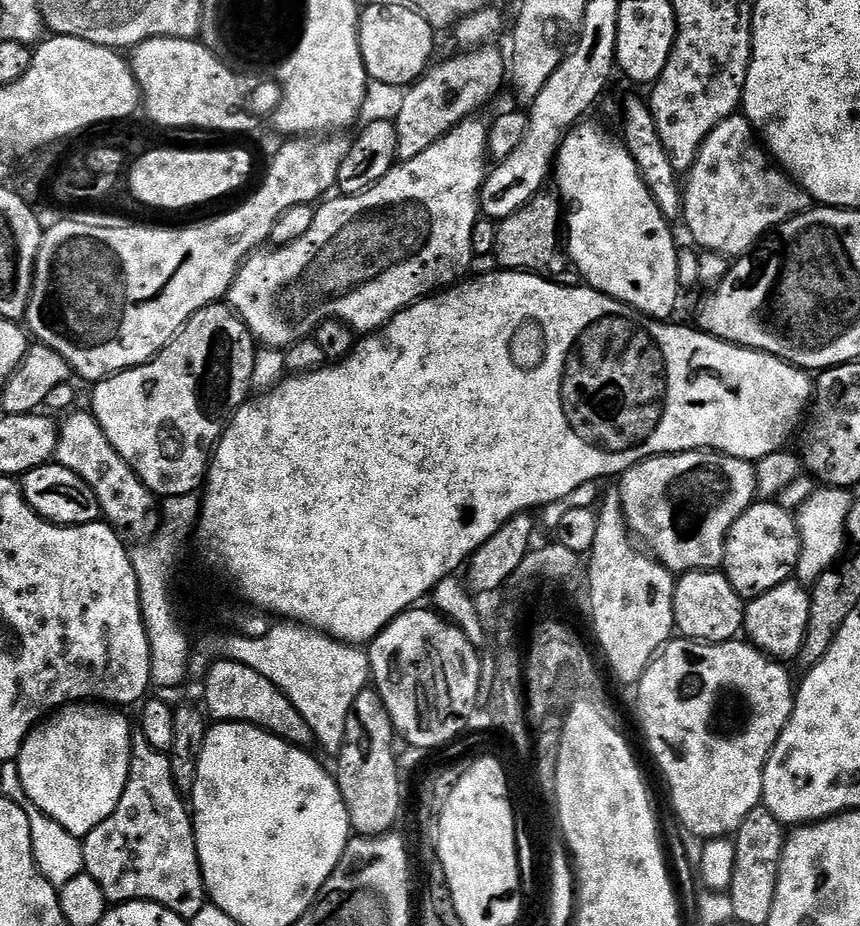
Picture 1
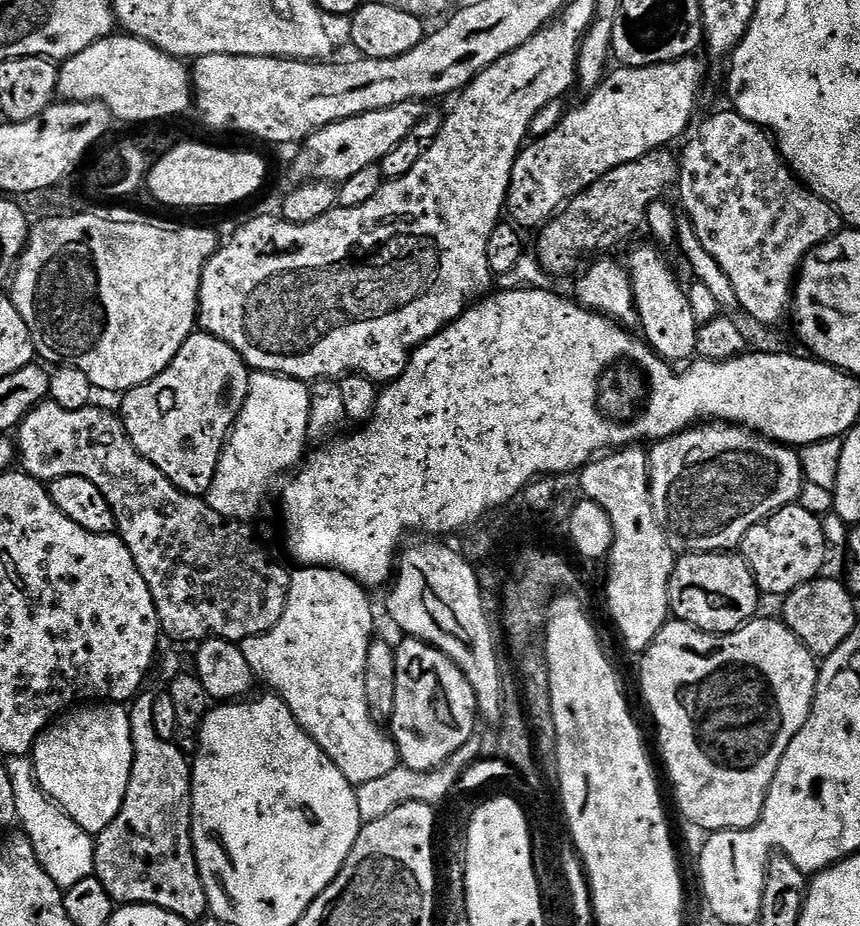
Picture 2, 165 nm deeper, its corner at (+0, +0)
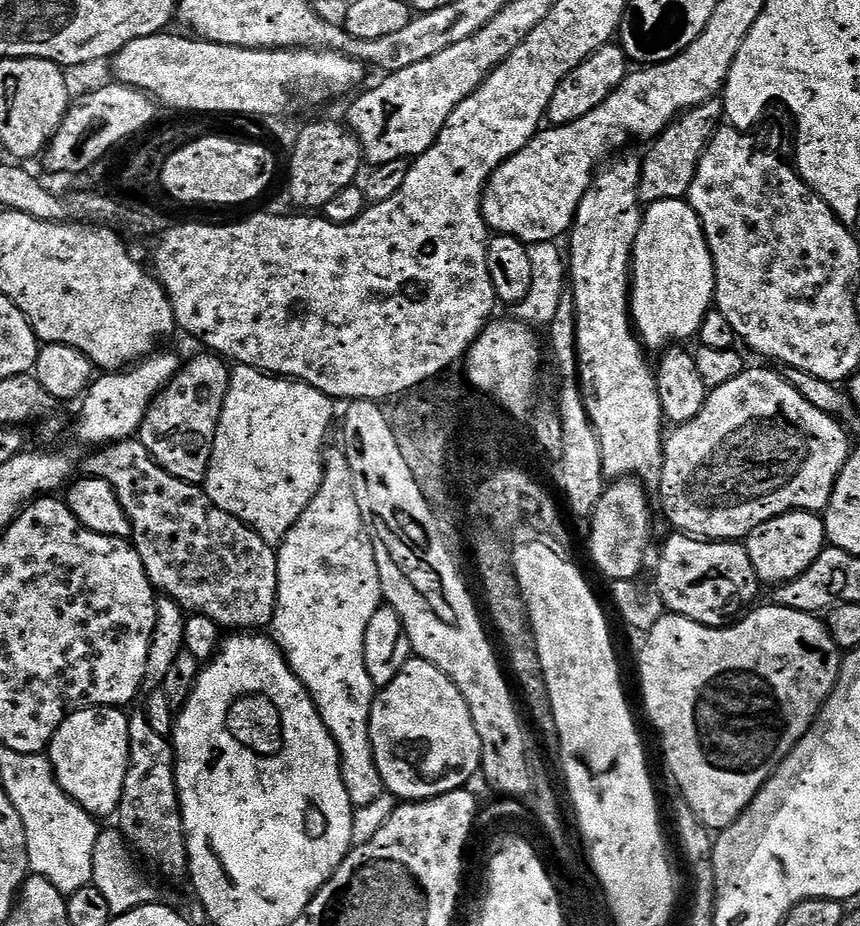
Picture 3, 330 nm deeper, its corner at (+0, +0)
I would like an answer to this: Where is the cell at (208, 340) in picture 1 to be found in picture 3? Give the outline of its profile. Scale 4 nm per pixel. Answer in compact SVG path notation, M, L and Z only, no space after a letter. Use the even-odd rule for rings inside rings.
M215 354L204 355L208 356L196 356L189 364L187 361L176 373L175 378L165 388L160 389L160 393L152 399L152 405L149 406L138 433L142 446L146 446L146 450L156 459L157 464L162 465L171 476L185 480L188 484L199 485L203 485L204 475L210 466L210 454L214 446L222 406L226 402L230 375L229 365L221 357Z

